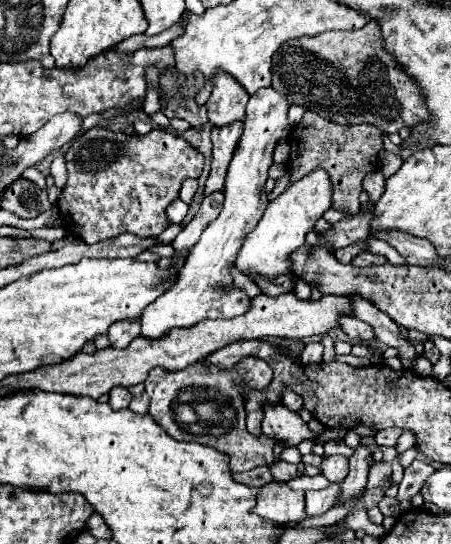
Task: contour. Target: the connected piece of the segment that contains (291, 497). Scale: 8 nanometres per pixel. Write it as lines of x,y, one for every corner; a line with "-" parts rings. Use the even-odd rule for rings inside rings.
269,482
259,490
257,506
253,512
273,524
301,522
307,516
305,494
301,490
291,490
281,482

